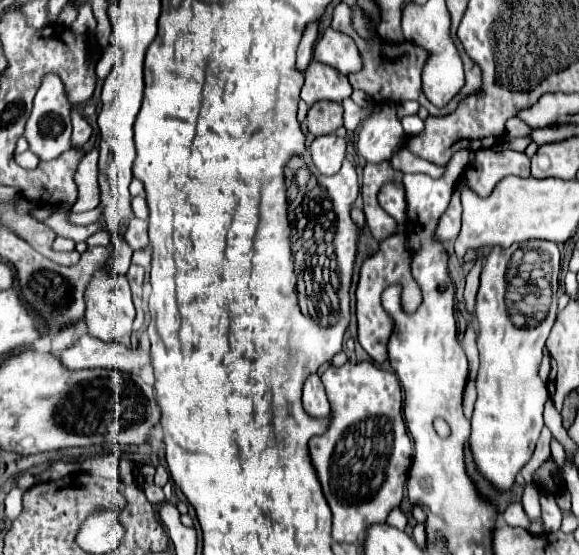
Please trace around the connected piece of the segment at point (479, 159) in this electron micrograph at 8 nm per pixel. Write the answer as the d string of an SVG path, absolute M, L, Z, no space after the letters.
M478 150L462 174L462 182L478 196L490 196L494 186L506 176L530 176L530 158L516 150Z

